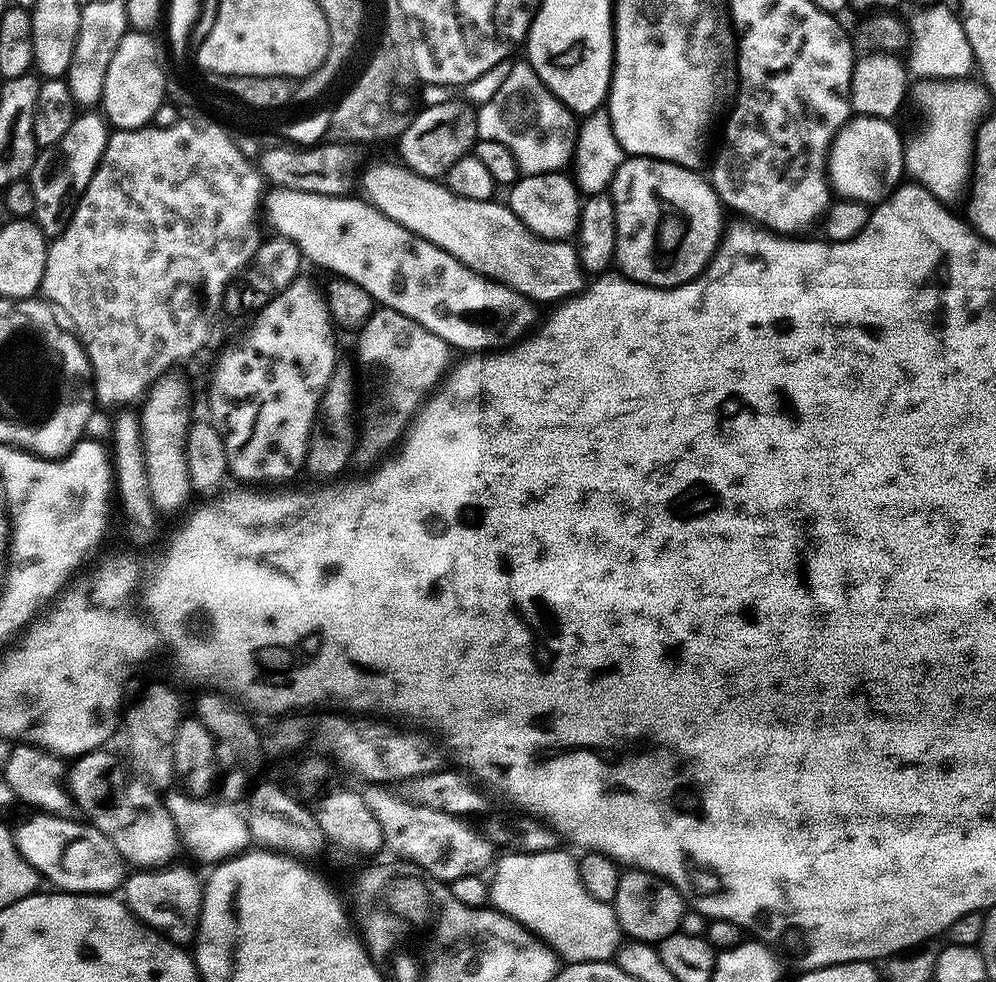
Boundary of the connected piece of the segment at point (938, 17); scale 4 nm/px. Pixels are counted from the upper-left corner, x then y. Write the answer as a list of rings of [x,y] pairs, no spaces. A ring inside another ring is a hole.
[[[942,2],[928,4],[920,8],[906,20],[910,33],[910,53],[906,58],[906,67],[913,77],[924,76],[929,81],[960,81],[971,77],[974,61],[970,42],[964,33],[961,17]]]

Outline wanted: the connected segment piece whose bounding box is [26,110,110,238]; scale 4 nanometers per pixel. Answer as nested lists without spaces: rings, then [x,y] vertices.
[[[84,110],[77,115],[70,130],[66,130],[66,134],[54,147],[43,149],[37,155],[26,179],[34,194],[32,216],[35,224],[44,231],[45,237],[60,236],[66,230],[66,226],[70,226],[70,218],[74,218],[74,210],[86,186],[90,186],[90,178],[94,178],[98,170],[100,159],[108,145],[109,135],[110,125],[107,119],[99,111]]]

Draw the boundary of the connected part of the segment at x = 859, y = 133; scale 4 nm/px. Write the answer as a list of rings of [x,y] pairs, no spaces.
[[[859,114],[844,123],[828,152],[828,177],[837,197],[875,206],[902,183],[906,144],[900,141],[900,132],[894,125],[892,120]]]

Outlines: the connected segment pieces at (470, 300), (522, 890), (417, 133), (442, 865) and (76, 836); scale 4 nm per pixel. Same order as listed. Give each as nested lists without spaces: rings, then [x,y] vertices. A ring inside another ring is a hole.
[[[273,187],[271,191],[263,197],[262,208],[265,213],[268,211],[268,220],[273,228],[271,231],[275,235],[294,242],[305,261],[313,260],[318,267],[336,272],[332,274],[362,286],[362,290],[366,290],[366,294],[370,294],[379,307],[406,314],[406,318],[418,322],[453,349],[461,348],[468,352],[464,354],[504,350],[519,345],[525,339],[523,336],[535,326],[537,305],[527,296],[518,294],[510,286],[499,284],[488,276],[480,276],[446,250],[426,242],[426,238],[406,230],[406,226],[398,226],[398,222],[386,218],[386,214],[363,199],[355,200],[352,194],[327,196],[289,188]]]
[[[564,850],[508,852],[501,856],[504,857],[495,861],[490,876],[491,907],[509,916],[511,920],[517,920],[523,928],[539,936],[561,961],[584,964],[587,960],[611,961],[615,957],[616,949],[622,943],[616,909],[613,905],[598,902],[598,898],[590,898],[590,894],[586,894],[586,886],[582,886],[582,878],[578,878],[578,866],[573,857],[568,857]]]
[[[432,104],[421,112],[419,109],[398,138],[399,159],[409,171],[427,180],[447,177],[450,166],[473,151],[478,136],[475,120],[475,114],[464,104]]]
[[[446,813],[444,816],[380,816],[378,826],[384,835],[384,844],[392,847],[400,856],[413,860],[421,873],[435,880],[450,882],[454,878],[466,878],[466,874],[479,876],[487,873],[494,864],[494,845],[479,827],[476,828],[463,815]]]
[[[40,810],[35,814],[37,816],[15,825],[16,849],[47,883],[48,880],[52,883],[49,885],[53,889],[85,894],[112,894],[123,885],[126,865],[114,842],[110,842],[102,830],[95,828],[91,822],[79,824],[64,816],[51,816],[53,813],[48,810]]]

